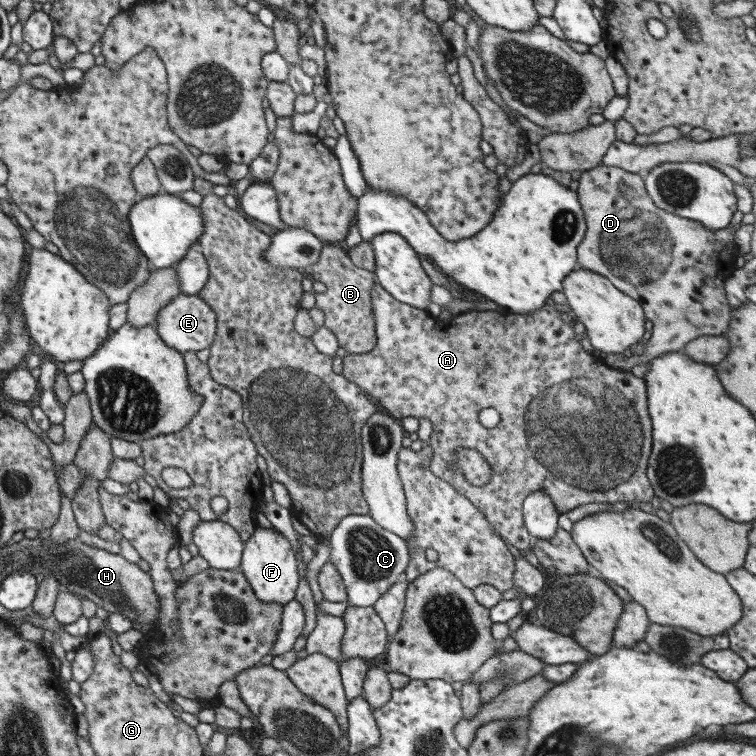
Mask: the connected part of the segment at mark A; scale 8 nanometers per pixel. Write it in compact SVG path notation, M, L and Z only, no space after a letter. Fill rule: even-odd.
M380 283L373 284L371 290L372 312L375 320L375 333L377 334L376 346L370 351L362 354L347 353L343 356L343 371L341 372L349 381L354 381L366 394L366 396L376 401L380 410L388 413L397 421L402 418L428 418L433 424L434 432L430 437L430 446L432 447L432 459L430 459L430 472L440 480L450 484L458 494L466 497L470 504L476 506L486 520L490 522L493 529L498 532L504 542L512 544L518 549L529 549L532 547L533 539L526 528L523 519L523 503L525 498L531 493L542 491L548 493L556 510L561 513L567 513L575 508L590 503L608 503L617 502L638 503L651 502L655 495L654 489L648 478L646 478L646 466L648 466L648 456L652 448L652 422L648 418L647 409L647 388L645 379L636 377L631 371L622 371L613 369L606 365L597 353L589 353L582 348L582 345L575 338L574 329L560 317L558 306L544 304L542 308L531 313L516 314L502 312L500 310L468 310L460 315L454 316L445 323L437 317L429 315L426 309L414 308L409 304L404 304L396 300ZM484 408L495 408L500 414L500 423L492 429L485 428L478 421L478 414ZM460 448L472 448L474 452L480 452L486 462L492 468L492 477L488 485L480 487L474 486L466 479L458 463L456 452ZM449 462L454 462L458 470L452 472Z

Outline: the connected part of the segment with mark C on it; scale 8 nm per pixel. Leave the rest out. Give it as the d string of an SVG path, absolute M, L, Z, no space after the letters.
M369 515L342 518L329 538L330 560L340 571L348 594L347 602L356 607L372 607L405 575L410 555L407 542L392 531L384 530Z

